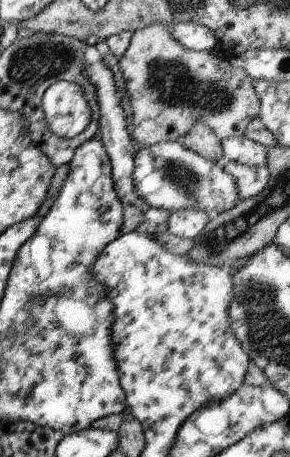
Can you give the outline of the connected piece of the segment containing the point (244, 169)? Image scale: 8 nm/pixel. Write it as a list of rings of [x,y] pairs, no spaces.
[[[224,160],[227,172],[236,180],[240,201],[250,199],[266,189],[271,170],[266,166],[251,166],[234,160]]]

